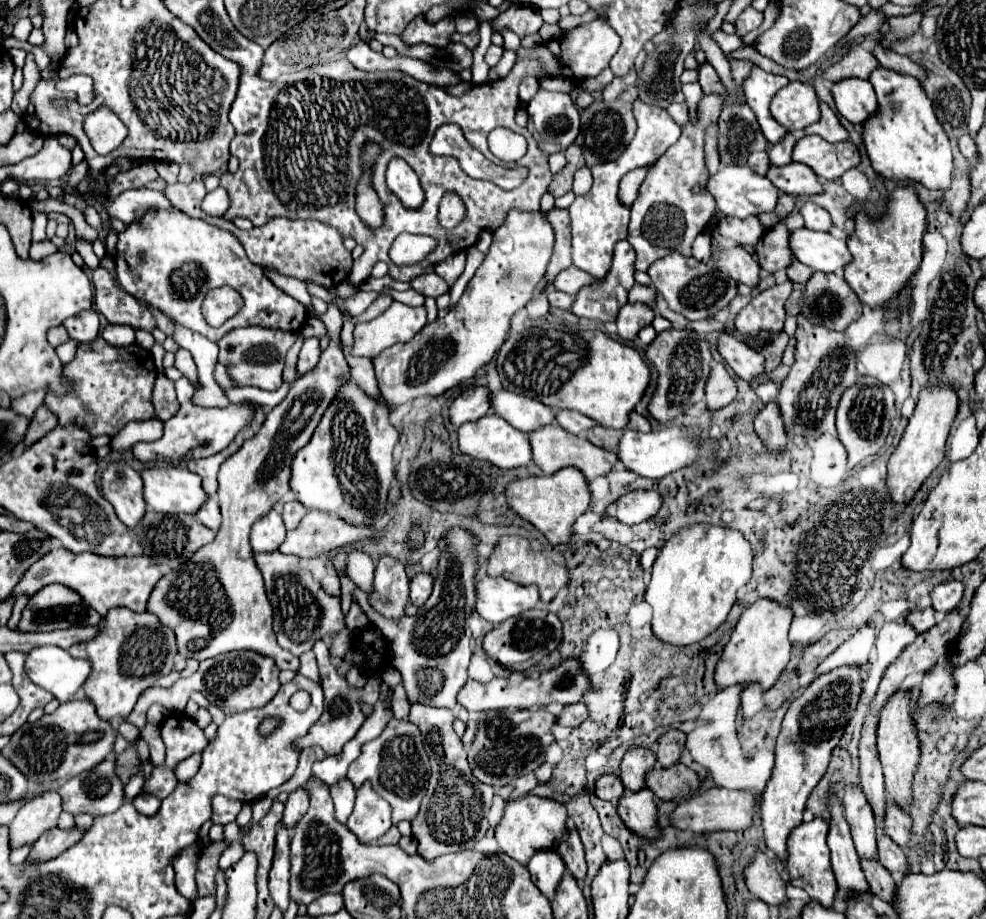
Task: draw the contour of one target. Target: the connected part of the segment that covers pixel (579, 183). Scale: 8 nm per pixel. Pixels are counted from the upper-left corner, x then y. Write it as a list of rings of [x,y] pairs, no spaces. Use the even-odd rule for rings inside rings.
[[[584,166],[584,168],[580,168],[576,174],[574,174],[574,194],[576,196],[582,196],[582,194],[586,194],[588,190],[590,190],[590,186],[592,186],[592,174],[590,174],[590,170]]]

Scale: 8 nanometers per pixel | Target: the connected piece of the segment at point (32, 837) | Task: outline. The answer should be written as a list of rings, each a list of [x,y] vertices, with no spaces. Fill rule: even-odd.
[[[54,790],[44,792],[28,800],[16,814],[14,822],[10,824],[10,844],[12,848],[22,844],[36,842],[46,830],[56,826],[58,814],[62,812],[60,794]]]

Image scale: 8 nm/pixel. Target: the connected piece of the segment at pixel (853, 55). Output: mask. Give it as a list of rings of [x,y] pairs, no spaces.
[[[850,44],[844,58],[824,70],[824,78],[830,82],[838,82],[844,78],[864,78],[866,80],[876,66],[878,62],[872,54],[868,54],[868,50],[864,50],[860,44]]]

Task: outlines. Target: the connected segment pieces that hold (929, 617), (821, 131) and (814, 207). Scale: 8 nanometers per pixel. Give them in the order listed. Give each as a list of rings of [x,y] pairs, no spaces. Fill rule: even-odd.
[[[928,606],[924,610],[914,610],[912,614],[908,614],[906,618],[916,632],[926,632],[928,628],[932,628],[936,624],[936,616],[934,616],[934,608]]]
[[[820,104],[820,110],[822,110],[822,118],[816,124],[808,126],[804,130],[804,134],[818,134],[818,136],[822,136],[828,142],[842,142],[842,140],[846,140],[848,132],[842,128],[838,116],[830,110],[830,106]]]
[[[806,200],[800,208],[800,214],[804,216],[804,222],[806,222],[806,228],[812,228],[812,230],[820,230],[820,232],[828,232],[828,228],[832,226],[832,220],[830,220],[830,214],[820,208],[818,204],[814,204],[812,200]]]

